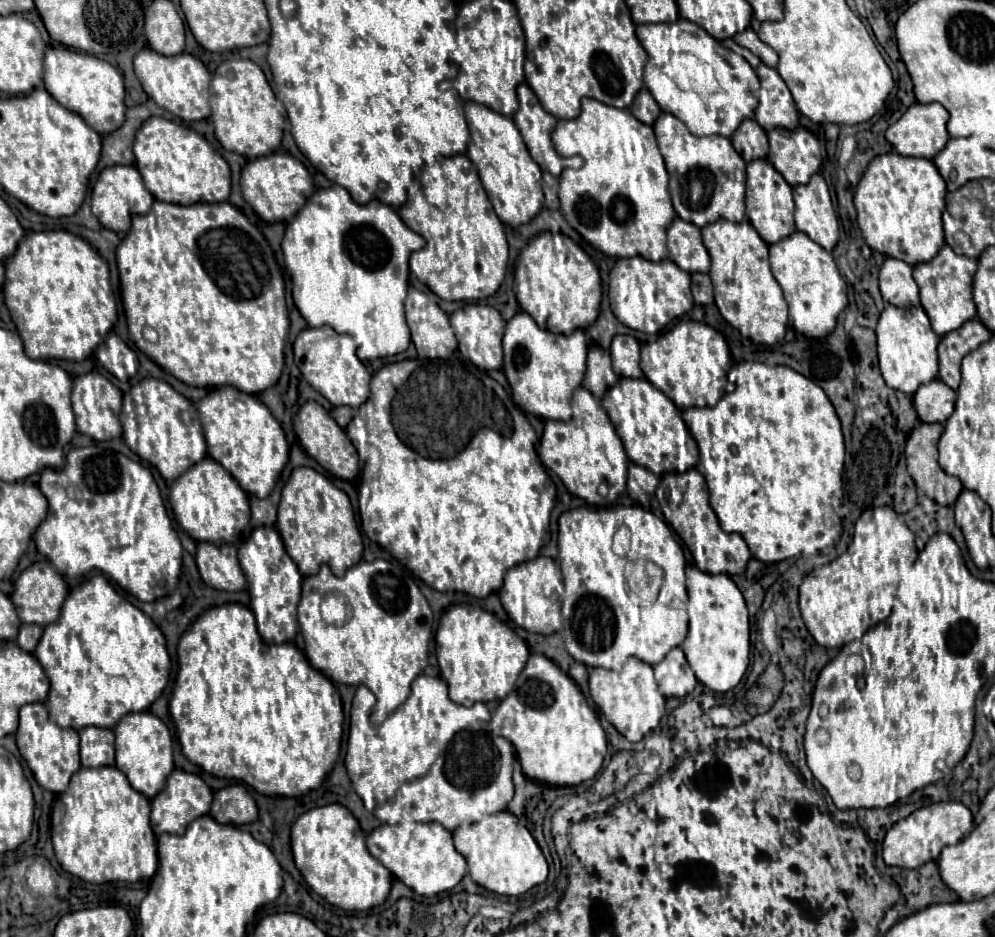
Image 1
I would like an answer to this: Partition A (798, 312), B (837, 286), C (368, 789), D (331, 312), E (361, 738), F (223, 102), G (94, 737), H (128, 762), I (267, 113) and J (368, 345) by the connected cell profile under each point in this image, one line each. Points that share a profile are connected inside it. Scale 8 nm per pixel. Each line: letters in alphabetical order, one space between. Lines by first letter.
A B
C E
D J
F I
G
H

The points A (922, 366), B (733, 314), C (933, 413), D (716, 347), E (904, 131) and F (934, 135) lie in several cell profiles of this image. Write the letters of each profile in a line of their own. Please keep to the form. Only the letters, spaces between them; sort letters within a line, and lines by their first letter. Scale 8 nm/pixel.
A
B
C
D
E F

